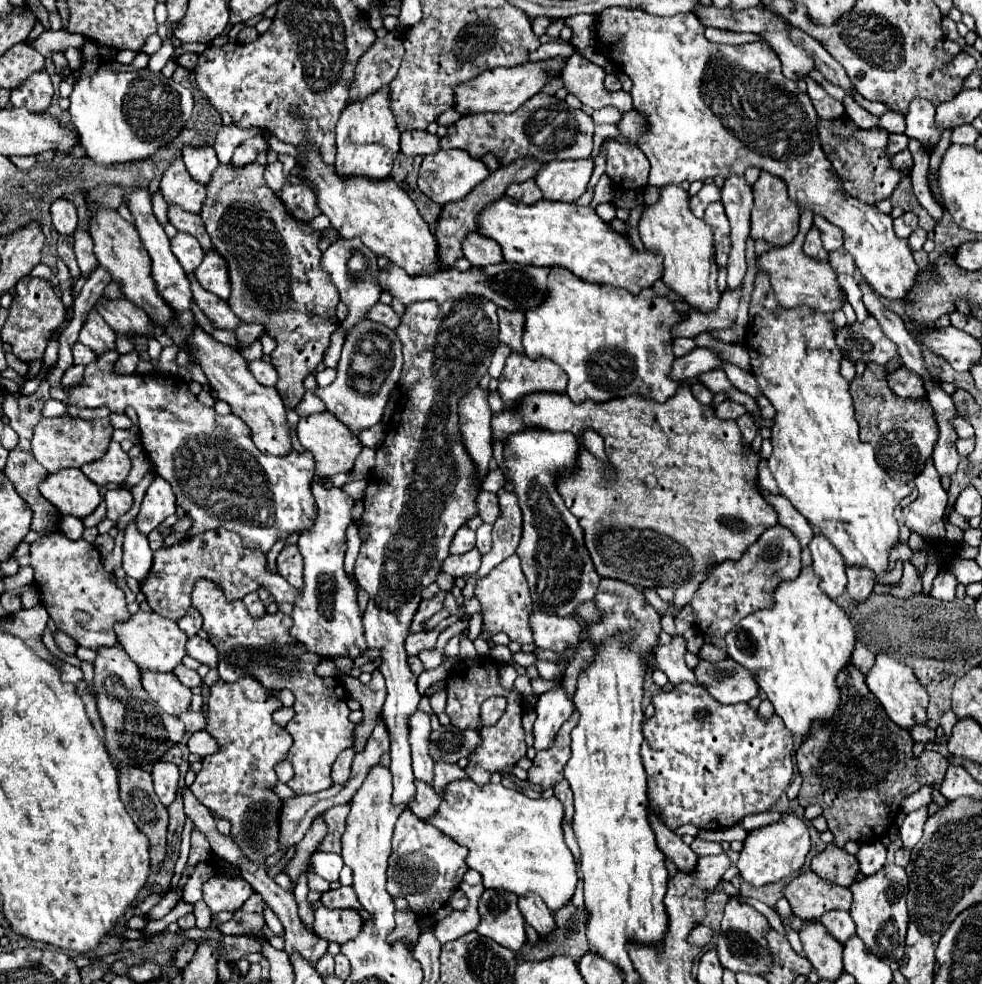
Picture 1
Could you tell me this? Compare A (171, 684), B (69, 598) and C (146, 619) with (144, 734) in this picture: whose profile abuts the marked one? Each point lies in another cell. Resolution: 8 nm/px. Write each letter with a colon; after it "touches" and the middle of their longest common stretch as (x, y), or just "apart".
A: touches (154, 700)
B: touches (107, 646)
C: touches (129, 656)

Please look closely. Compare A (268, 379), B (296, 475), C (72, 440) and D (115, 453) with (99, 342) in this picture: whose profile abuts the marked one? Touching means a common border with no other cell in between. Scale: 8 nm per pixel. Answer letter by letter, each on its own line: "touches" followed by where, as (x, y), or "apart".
A: apart
B: touches (105, 351)
C: apart
D: apart

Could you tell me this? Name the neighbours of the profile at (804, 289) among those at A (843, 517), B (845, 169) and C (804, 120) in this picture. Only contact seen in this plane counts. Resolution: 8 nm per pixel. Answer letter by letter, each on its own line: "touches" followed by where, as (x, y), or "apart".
A: touches (785, 307)
B: apart
C: touches (809, 210)

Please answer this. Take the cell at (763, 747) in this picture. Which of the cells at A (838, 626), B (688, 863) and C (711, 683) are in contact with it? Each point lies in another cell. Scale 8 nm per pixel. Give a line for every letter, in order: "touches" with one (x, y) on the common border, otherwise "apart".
A: touches (783, 723)
B: touches (661, 820)
C: touches (718, 700)

